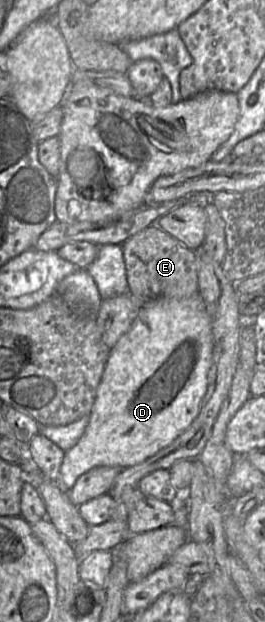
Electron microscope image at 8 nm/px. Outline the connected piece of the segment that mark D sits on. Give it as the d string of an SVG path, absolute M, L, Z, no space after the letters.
M199 292L188 298L156 298L142 303L130 329L111 349L89 423L75 446L65 452L60 467L62 489L71 489L77 479L95 467L128 468L170 445L197 417L208 387L213 360L212 316Z

